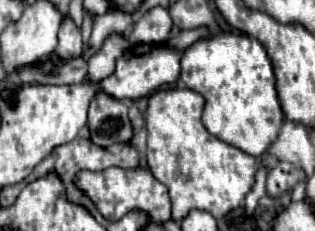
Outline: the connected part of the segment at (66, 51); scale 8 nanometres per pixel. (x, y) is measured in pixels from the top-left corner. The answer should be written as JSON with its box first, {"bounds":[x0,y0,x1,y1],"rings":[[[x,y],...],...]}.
{"bounds":[55,17,83,59],"rings":[[[65,17],[59,31],[59,47],[55,49],[55,53],[61,59],[75,59],[83,53],[83,41],[77,41],[77,25],[69,17]]]}

